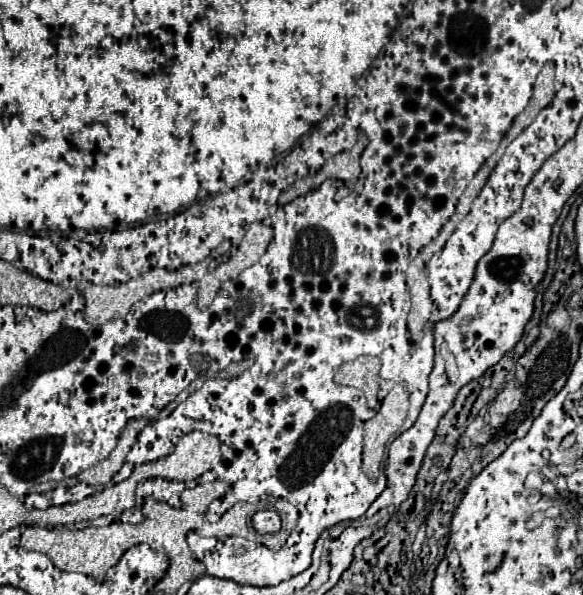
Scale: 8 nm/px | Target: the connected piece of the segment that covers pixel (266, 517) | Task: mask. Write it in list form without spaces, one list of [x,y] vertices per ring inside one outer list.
[[[259,511],[253,515],[253,527],[259,533],[275,533],[281,527],[281,519],[275,511]]]

